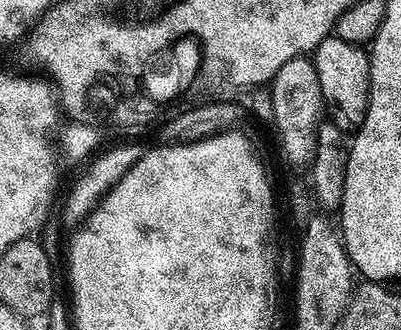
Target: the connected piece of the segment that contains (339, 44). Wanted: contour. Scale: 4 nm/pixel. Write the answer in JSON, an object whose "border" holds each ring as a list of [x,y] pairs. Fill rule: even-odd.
{"border":[[[328,37],[313,52],[326,118],[344,133],[354,133],[365,121],[371,96],[371,56],[360,44]]]}

